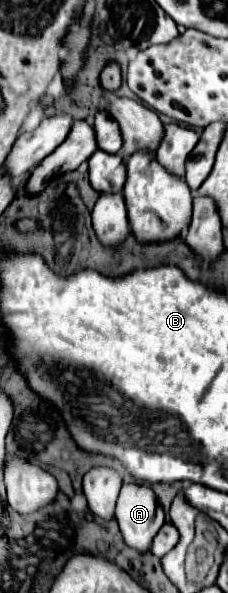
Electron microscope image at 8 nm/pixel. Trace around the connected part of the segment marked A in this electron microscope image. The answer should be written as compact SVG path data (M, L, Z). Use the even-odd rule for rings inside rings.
M126 483L118 497L116 521L128 547L150 551L154 535L164 525L164 511L150 487Z

